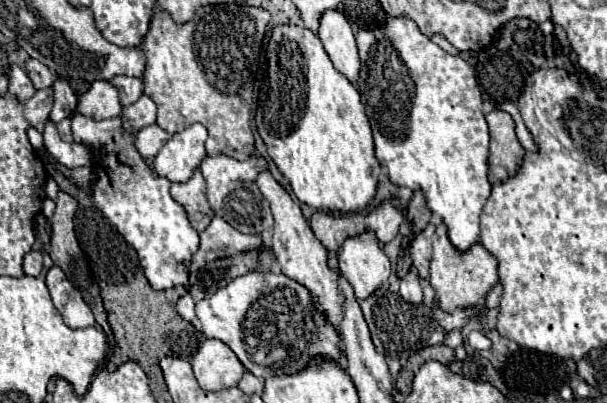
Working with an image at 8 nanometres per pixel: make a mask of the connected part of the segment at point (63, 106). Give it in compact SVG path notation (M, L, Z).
M56 78L54 80L54 108L50 112L50 120L52 122L60 122L66 116L72 116L76 112L76 94L72 92L72 88L68 86L68 82L64 78Z

